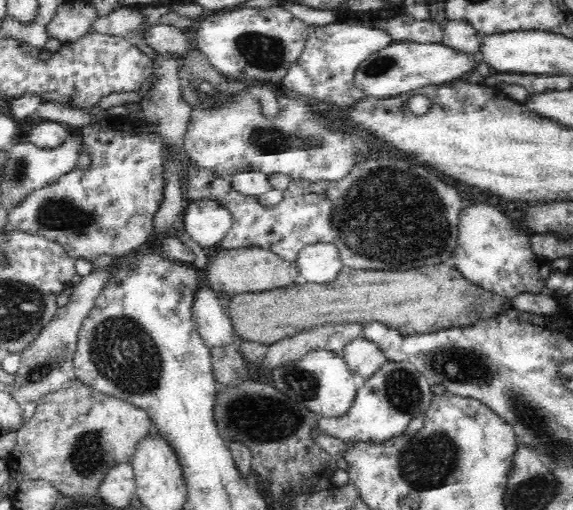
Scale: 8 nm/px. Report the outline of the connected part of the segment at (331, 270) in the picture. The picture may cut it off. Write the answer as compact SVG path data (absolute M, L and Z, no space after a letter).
M316 240L315 243L305 243L297 251L296 265L299 268L298 281L314 281L325 283L335 279L344 265L340 249L329 241Z

